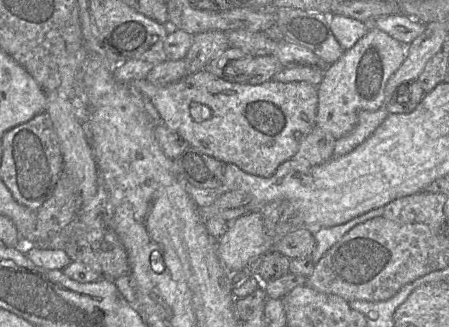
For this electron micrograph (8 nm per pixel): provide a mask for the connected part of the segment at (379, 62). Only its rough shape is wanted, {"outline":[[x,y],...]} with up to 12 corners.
{"outline":[[369,31],[317,86],[316,126],[338,140],[384,107],[406,45]]}

